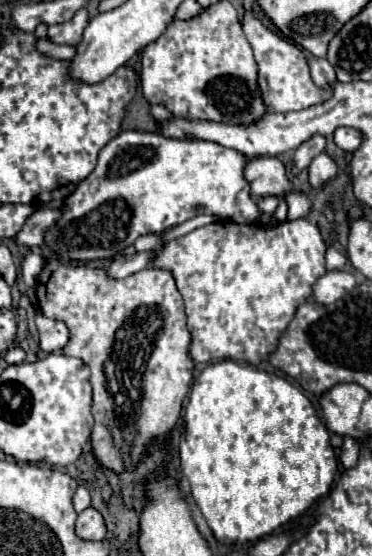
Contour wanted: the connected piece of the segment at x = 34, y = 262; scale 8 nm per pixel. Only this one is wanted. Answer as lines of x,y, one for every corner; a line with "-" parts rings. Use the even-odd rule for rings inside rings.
26,254
24,262
22,262
22,280
26,286
34,286
40,272
42,272
42,266
44,266
44,258
40,254

